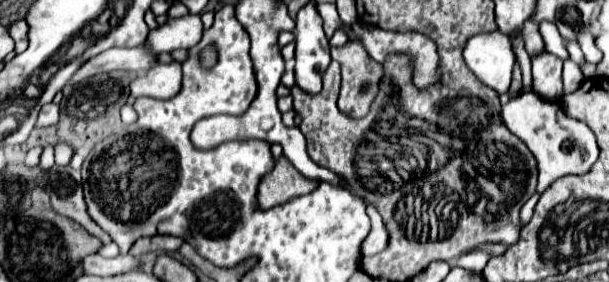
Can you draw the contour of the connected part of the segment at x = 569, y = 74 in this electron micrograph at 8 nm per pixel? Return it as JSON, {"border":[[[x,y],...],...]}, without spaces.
{"border":[[[571,58],[563,62],[562,81],[564,94],[576,91],[584,81],[580,69]]]}

